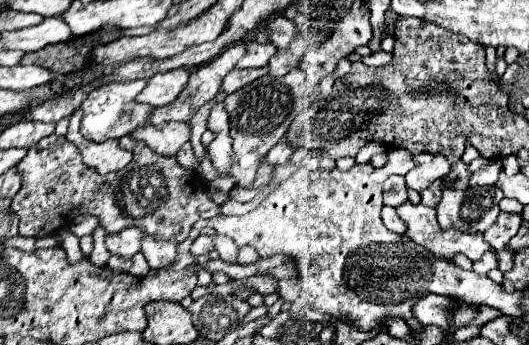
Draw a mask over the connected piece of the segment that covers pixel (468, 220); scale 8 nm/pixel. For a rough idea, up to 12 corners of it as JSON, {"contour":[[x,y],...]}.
{"contour":[[496,187],[446,189],[442,227],[484,233],[500,213]]}

